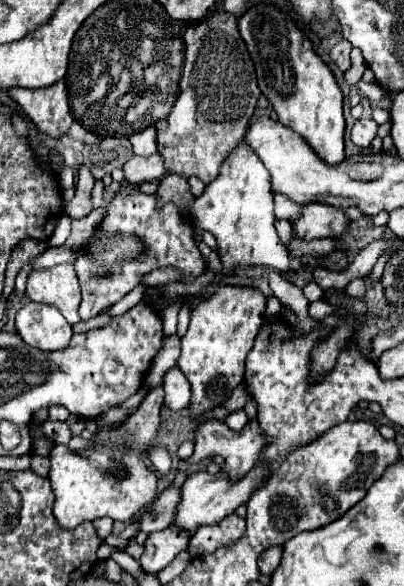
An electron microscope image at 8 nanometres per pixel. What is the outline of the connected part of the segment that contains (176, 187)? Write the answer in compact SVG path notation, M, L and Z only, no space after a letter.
M166 174L166 178L160 182L160 190L156 196L160 198L160 202L158 202L160 206L166 202L174 202L186 212L190 212L190 206L196 200L194 194L190 192L188 180L180 174Z

